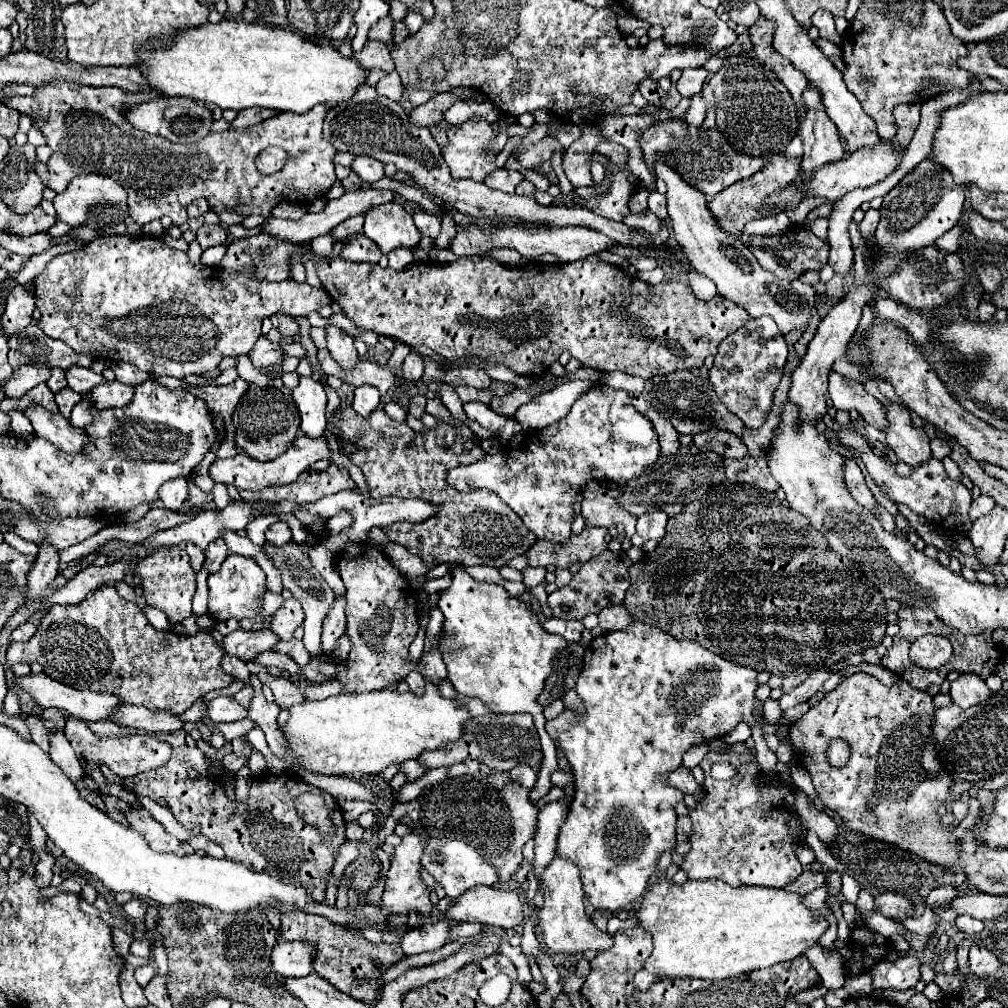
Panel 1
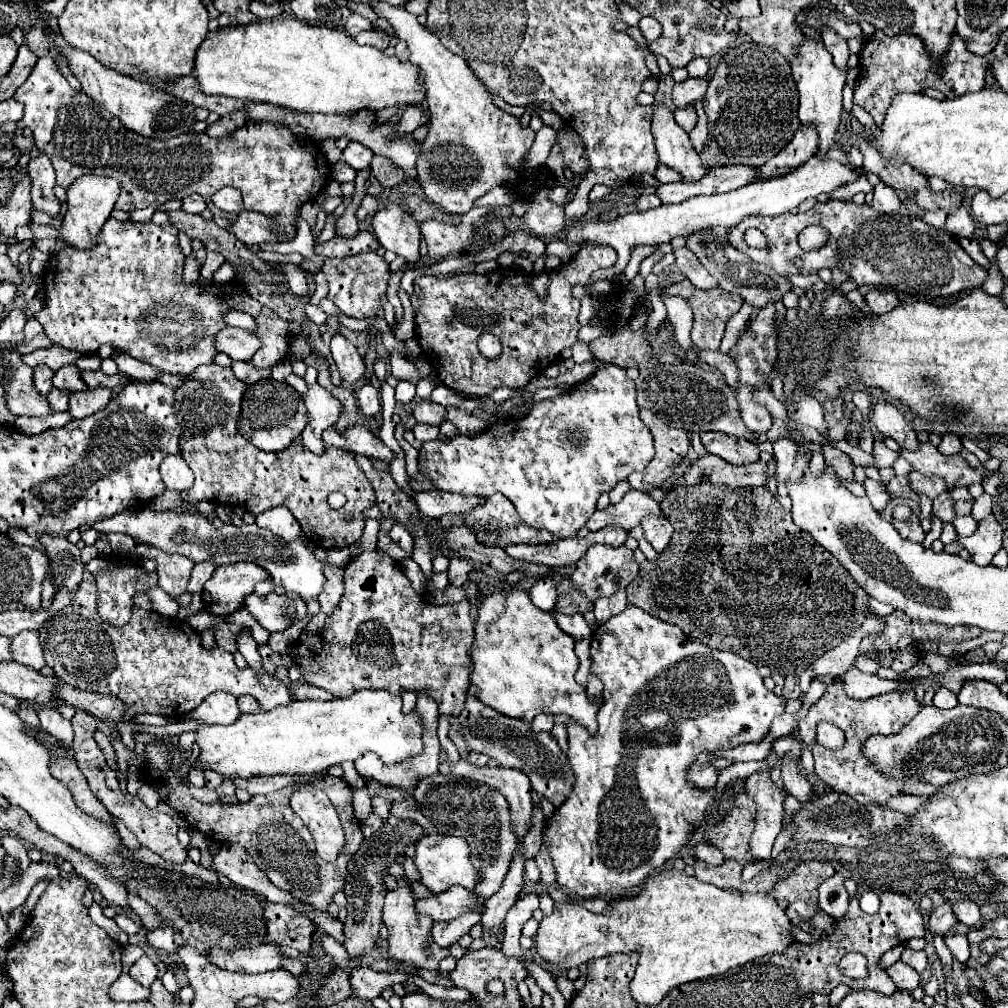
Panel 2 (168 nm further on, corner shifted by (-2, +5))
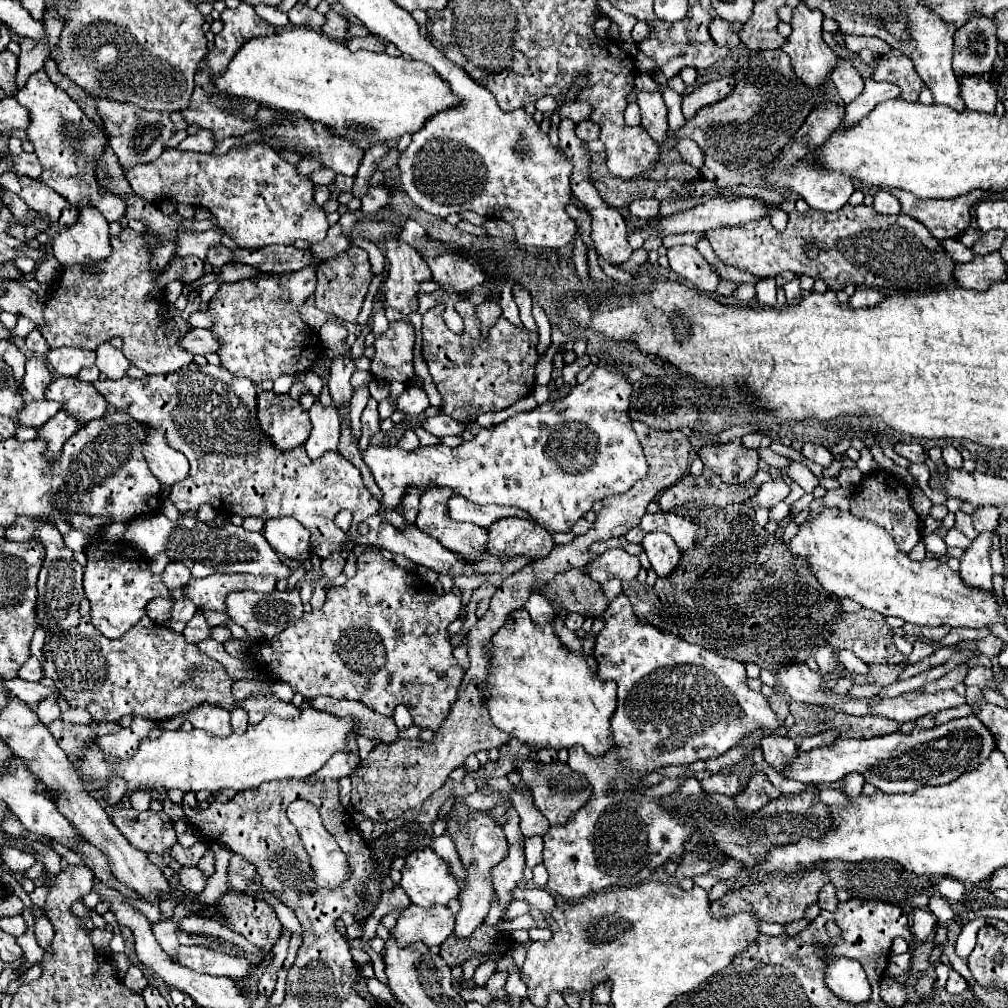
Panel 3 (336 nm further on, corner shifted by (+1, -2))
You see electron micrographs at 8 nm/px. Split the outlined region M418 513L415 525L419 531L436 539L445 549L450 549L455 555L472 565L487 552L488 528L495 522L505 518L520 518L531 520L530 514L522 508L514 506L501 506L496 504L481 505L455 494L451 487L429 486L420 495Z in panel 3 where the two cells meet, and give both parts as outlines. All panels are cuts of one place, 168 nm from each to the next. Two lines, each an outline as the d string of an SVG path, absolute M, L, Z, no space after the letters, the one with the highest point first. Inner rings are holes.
M431 485L426 488L426 490L422 492L422 495L420 495L420 502L418 504L419 511L415 519L415 525L418 527L419 531L439 541L445 549L453 551L463 562L472 565L477 562L478 558L481 558L482 554L487 552L488 530L474 523L461 522L450 518L448 503L449 499L455 497L455 495L455 491L451 487L437 487Z
M460 494L449 499L448 510L452 520L474 523L486 530L505 518L531 520L530 514L522 508L496 504L481 505L471 502Z

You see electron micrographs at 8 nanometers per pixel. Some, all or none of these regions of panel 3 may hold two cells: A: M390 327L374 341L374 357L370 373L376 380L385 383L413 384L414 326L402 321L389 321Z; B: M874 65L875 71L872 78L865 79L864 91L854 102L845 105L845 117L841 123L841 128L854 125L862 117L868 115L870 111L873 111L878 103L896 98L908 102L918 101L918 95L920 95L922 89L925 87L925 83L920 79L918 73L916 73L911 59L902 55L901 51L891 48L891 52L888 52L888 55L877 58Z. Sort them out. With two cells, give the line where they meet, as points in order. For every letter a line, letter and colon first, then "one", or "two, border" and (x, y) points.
A: one
B: two, border (872, 78), (894, 84), (900, 90), (899, 97)

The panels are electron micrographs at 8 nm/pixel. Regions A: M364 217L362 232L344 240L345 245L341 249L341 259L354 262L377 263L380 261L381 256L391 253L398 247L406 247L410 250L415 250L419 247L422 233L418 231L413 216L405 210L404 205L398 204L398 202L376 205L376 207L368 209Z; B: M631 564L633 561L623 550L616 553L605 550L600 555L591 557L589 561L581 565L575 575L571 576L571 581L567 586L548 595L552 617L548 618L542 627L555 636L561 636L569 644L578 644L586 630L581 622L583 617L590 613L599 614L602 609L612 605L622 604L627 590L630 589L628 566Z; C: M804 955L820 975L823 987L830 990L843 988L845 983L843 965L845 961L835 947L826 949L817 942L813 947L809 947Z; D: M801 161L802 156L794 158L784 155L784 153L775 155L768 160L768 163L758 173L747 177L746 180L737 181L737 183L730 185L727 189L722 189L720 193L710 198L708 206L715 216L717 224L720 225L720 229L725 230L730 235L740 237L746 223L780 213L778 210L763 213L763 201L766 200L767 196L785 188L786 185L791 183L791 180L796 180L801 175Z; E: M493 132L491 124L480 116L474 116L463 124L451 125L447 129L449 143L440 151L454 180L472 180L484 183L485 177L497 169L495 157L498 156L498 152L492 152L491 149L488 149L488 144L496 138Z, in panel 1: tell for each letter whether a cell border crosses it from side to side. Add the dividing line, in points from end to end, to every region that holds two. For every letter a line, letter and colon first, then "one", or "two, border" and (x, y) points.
A: two, border (361, 232), (368, 236), (383, 254)
B: two, border (552, 617), (557, 616), (559, 618), (580, 620)
C: one
D: one
E: one

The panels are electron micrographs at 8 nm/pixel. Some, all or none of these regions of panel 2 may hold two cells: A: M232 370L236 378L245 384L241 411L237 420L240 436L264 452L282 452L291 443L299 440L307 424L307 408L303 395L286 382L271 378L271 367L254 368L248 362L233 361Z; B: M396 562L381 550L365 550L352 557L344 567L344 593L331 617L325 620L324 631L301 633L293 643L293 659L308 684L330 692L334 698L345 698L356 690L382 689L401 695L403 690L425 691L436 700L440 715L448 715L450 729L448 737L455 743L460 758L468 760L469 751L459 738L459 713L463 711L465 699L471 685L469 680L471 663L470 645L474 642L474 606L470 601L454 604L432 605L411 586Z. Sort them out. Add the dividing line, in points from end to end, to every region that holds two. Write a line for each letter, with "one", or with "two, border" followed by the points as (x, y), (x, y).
A: one
B: one

